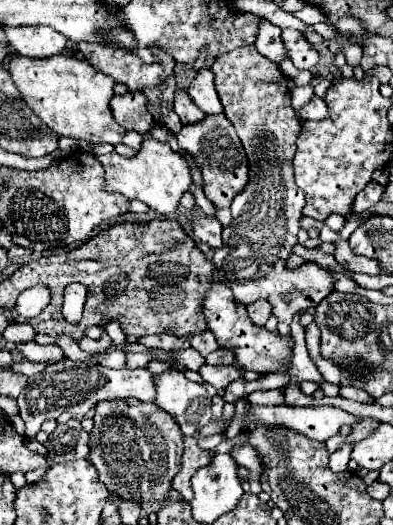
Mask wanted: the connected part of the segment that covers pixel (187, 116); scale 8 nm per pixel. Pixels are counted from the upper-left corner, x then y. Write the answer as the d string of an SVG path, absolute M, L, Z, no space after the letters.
M178 90L176 98L174 98L174 112L180 116L182 124L194 124L198 120L202 120L206 114L192 102L192 98L188 96L186 90Z

